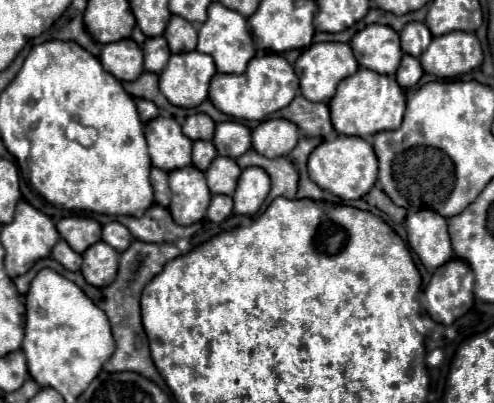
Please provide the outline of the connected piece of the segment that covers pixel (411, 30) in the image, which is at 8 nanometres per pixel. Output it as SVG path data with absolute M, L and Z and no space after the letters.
M409 22L401 32L401 48L405 54L419 58L427 44L431 44L431 32L423 22Z

